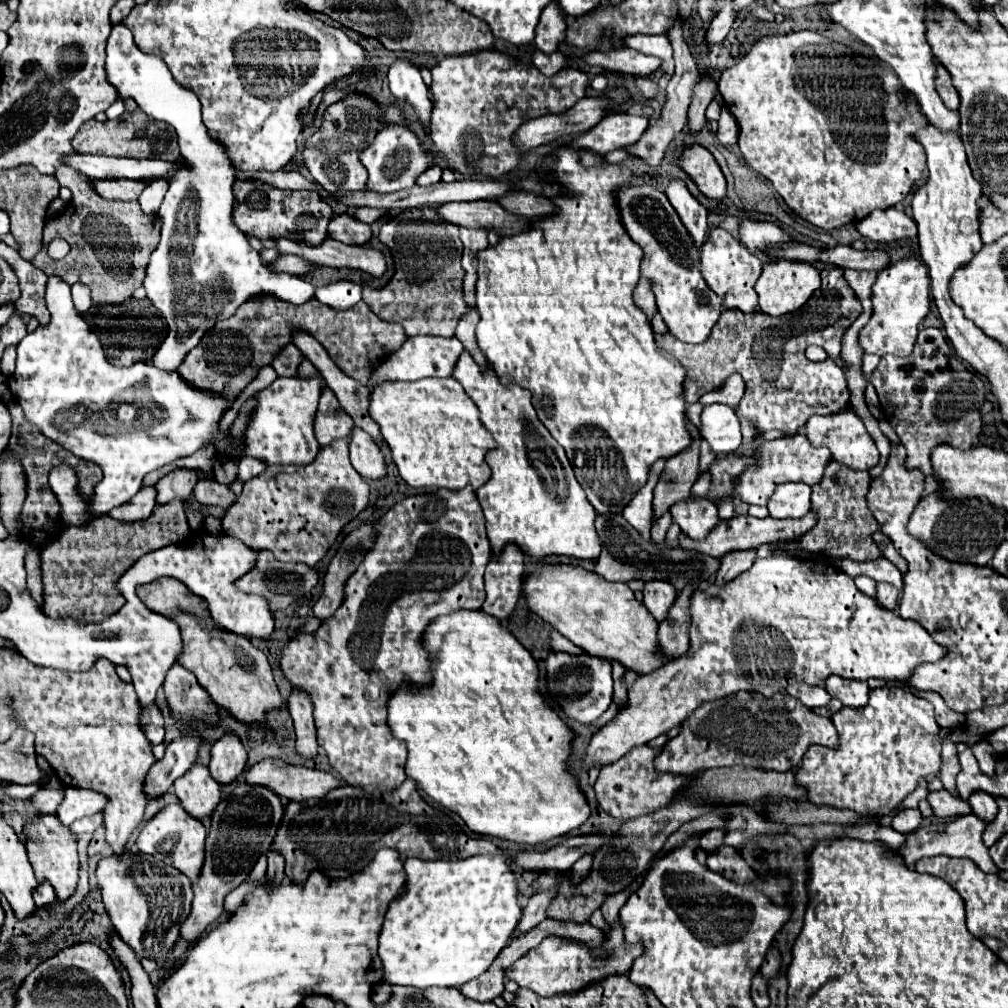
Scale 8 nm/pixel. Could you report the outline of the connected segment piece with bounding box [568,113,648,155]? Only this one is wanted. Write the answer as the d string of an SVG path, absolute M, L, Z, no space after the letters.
M612 113L612 115L606 115L590 131L574 137L568 145L580 147L580 149L584 147L604 155L608 151L622 149L626 145L636 143L646 131L646 125L648 125L646 117L634 117L628 113Z

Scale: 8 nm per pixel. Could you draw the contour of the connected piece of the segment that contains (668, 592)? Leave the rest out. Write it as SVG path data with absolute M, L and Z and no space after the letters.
M648 581L644 587L644 605L656 617L658 623L668 617L668 611L674 605L676 597L678 591L664 581Z

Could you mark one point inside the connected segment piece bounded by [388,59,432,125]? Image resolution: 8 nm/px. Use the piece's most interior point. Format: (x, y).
(406, 84)

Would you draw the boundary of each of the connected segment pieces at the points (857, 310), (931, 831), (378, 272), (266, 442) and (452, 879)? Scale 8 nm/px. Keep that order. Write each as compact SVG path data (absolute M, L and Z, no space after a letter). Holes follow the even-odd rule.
M822 269L820 277L822 287L796 313L770 317L760 311L724 311L722 319L714 325L712 335L702 345L686 345L670 333L656 335L656 343L672 353L688 371L684 381L684 395L688 393L686 401L696 403L704 393L718 389L724 379L736 371L746 381L746 393L736 415L740 419L752 419L762 431L782 429L794 435L808 421L808 415L832 415L844 411L850 391L846 375L836 365L836 359L840 357L842 335L862 313L862 307L852 287L848 287L842 269ZM808 345L824 347L828 359L820 363L808 361L804 355Z
M962 815L962 817L956 817L954 821L950 823L932 823L932 825L922 825L918 827L914 833L906 835L906 843L898 849L894 849L894 853L898 857L902 857L904 865L908 869L914 867L914 863L918 859L924 859L924 857L936 857L936 855L948 855L948 857L968 857L972 861L976 861L976 865L986 871L986 873L998 873L998 869L992 865L990 861L990 855L986 853L984 849L984 843L982 843L982 833L986 829L986 823L982 819L978 819L976 815Z
M276 239L280 253L294 253L304 257L312 263L326 265L326 267L346 267L354 271L364 271L372 277L382 277L388 271L386 257L372 249L372 247L358 247L358 245L344 245L334 239L326 239L322 245L312 247L304 243L296 243L290 239Z
M320 375L290 377L290 379L278 377L270 387L256 393L254 397L258 399L258 407L250 417L250 427L244 439L234 443L234 447L240 451L240 457L252 455L252 457L266 461L266 465L308 465L312 463L316 453L320 451L320 443L314 437L314 415L318 409L318 399L322 395L322 389L324 389L324 379Z
M474 855L460 861L406 859L404 867L408 875L408 891L390 903L380 935L384 979L392 985L408 985L416 989L426 989L430 985L458 989L482 975L514 935L522 907L518 903L518 881L512 867L504 855Z

